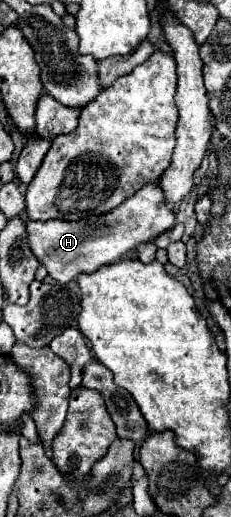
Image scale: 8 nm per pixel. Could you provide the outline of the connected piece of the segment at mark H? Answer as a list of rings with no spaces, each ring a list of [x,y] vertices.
[[[147,184],[137,190],[131,198],[127,198],[115,210],[79,220],[47,220],[47,222],[27,222],[29,244],[37,260],[47,268],[49,276],[59,284],[69,284],[81,272],[95,272],[105,264],[113,264],[121,260],[129,250],[135,250],[139,244],[151,242],[159,234],[167,232],[175,226],[175,212],[171,212],[163,200],[163,192],[157,184]]]

